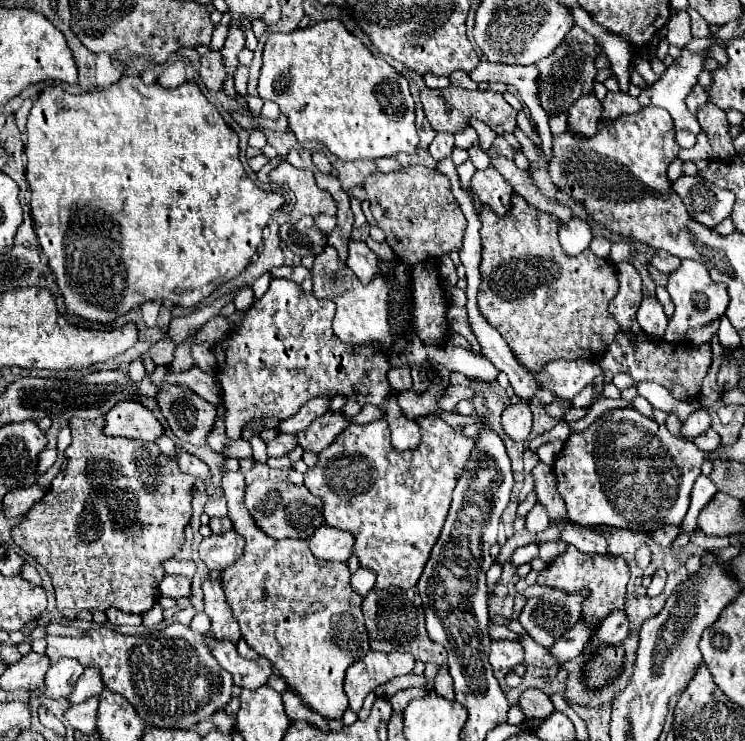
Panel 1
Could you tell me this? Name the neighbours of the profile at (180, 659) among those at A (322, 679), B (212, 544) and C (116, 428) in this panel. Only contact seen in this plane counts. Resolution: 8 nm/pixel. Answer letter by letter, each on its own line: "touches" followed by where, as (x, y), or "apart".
A: apart
B: apart
C: apart

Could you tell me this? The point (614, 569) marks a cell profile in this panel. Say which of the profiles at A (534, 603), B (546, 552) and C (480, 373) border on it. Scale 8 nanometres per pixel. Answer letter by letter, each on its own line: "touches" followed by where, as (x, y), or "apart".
A: touches (569, 591)
B: touches (559, 555)
C: apart

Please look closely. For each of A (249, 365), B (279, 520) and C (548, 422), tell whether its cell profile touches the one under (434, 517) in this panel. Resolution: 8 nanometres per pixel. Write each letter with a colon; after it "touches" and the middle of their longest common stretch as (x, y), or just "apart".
A: touches (392, 443)
B: touches (318, 499)
C: apart

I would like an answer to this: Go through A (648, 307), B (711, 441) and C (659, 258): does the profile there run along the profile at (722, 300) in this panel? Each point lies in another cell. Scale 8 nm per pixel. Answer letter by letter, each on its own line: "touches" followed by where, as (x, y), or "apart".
A: touches (665, 327)
B: apart
C: touches (676, 268)

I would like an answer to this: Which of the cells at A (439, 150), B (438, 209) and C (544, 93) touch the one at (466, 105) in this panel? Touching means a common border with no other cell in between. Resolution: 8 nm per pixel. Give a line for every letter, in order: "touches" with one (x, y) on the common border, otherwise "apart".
A: touches (445, 132)
B: apart
C: apart

